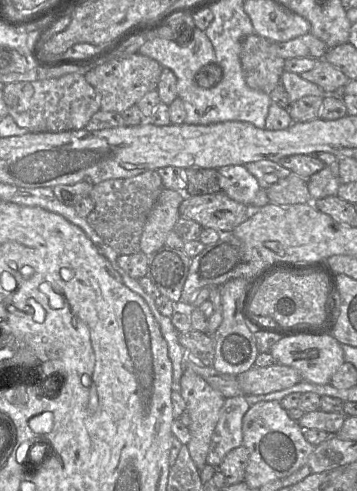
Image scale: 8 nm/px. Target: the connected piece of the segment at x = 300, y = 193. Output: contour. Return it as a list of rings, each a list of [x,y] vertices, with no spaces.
[[[294,173],[280,179],[265,189],[269,203],[277,205],[294,205],[310,203],[311,196],[307,179]]]

